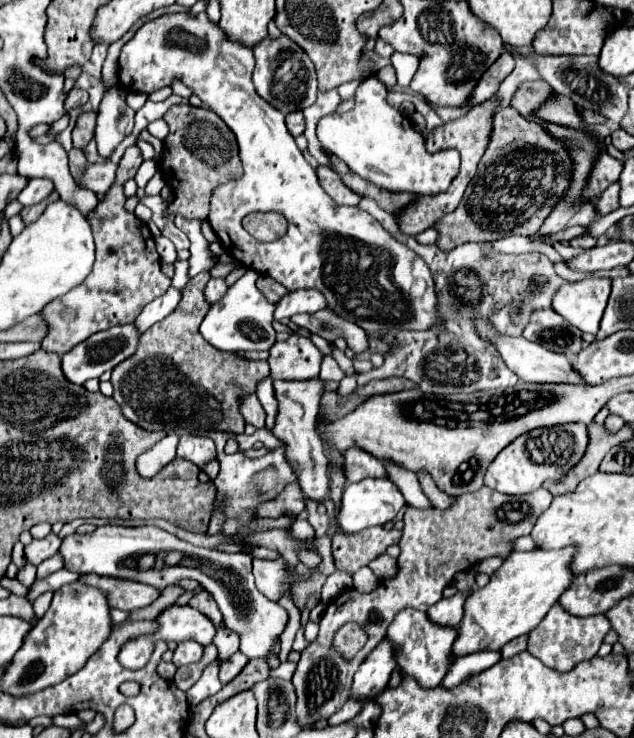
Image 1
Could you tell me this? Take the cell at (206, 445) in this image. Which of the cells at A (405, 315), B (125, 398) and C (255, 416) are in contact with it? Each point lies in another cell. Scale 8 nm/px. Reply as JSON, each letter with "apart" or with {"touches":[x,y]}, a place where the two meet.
{"A":"apart","B":{"touches":[194,433]},"C":"apart"}

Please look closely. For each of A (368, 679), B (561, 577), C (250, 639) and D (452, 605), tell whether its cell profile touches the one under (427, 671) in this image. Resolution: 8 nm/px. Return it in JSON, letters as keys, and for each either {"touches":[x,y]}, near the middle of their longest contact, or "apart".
{"A":{"touches":[392,650]},"B":{"touches":[454,641]},"C":"apart","D":{"touches":[439,623]}}

